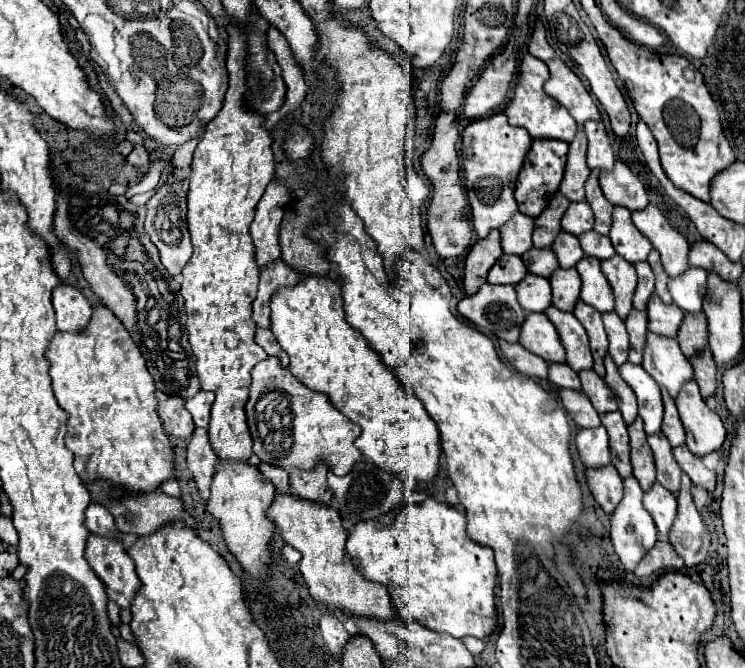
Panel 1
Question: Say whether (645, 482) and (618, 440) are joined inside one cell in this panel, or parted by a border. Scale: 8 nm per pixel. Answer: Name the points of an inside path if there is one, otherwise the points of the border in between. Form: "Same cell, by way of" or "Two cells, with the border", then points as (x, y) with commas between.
Two cells, with the border (628, 425), (632, 475)

